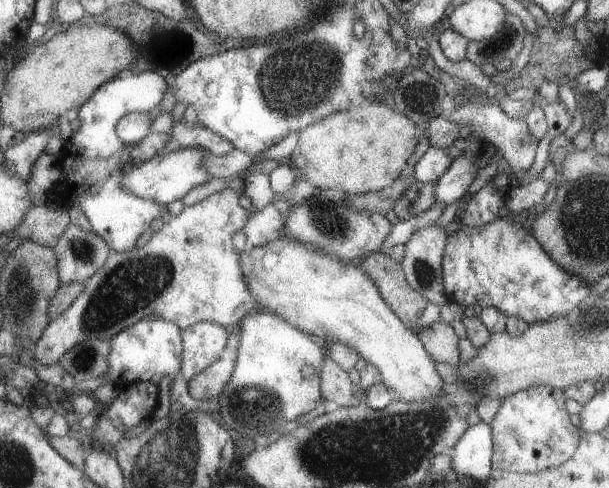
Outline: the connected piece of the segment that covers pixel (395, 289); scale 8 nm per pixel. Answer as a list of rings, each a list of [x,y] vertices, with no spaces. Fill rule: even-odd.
[[[377,251],[362,258],[358,264],[370,275],[383,301],[394,310],[399,321],[411,330],[415,329],[413,323],[428,303],[405,281],[399,262]]]

